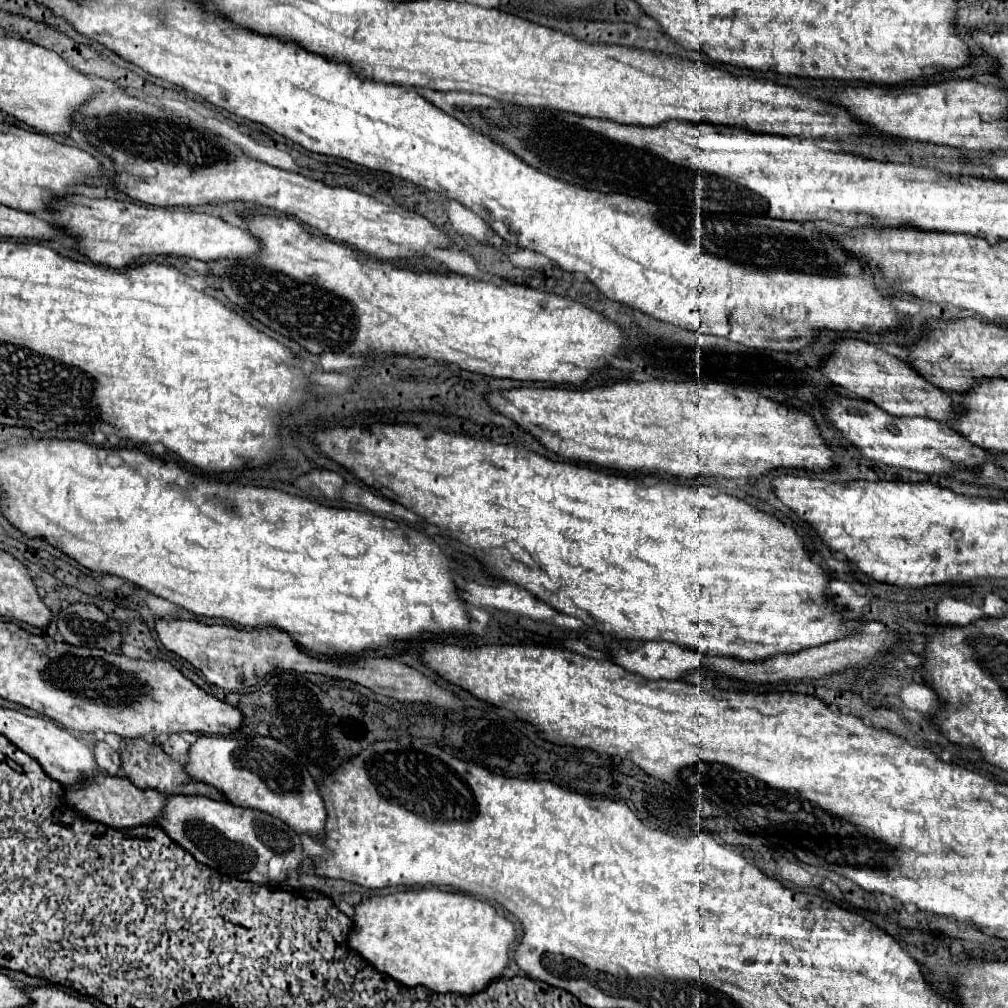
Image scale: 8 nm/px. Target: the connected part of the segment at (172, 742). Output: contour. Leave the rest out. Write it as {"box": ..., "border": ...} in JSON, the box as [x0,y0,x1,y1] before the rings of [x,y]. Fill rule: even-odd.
{"box":[162,735,190,759],"border":[[[170,735],[170,737],[162,743],[162,749],[164,749],[170,757],[174,757],[174,759],[184,759],[184,757],[188,757],[188,753],[190,753],[190,743],[188,743],[186,739],[182,739],[180,735]]]}

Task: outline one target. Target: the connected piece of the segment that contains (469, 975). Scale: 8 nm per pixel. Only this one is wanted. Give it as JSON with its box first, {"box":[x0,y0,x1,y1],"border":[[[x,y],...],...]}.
{"box":[350,889,516,995],"border":[[[416,889],[416,891],[398,891],[398,893],[390,893],[390,895],[382,895],[382,897],[370,897],[368,901],[362,901],[356,907],[356,917],[354,917],[354,931],[350,935],[350,947],[354,951],[358,951],[360,955],[364,955],[364,959],[368,959],[376,969],[386,971],[388,975],[392,975],[396,981],[404,983],[406,987],[414,987],[414,985],[424,985],[430,991],[436,993],[464,993],[464,995],[472,995],[472,993],[480,993],[484,991],[484,987],[488,987],[494,979],[502,977],[502,971],[508,967],[508,951],[516,939],[516,929],[514,925],[504,917],[498,915],[496,909],[490,903],[484,903],[480,899],[474,899],[470,895],[464,893],[450,893],[450,891],[438,891],[438,889]]]}

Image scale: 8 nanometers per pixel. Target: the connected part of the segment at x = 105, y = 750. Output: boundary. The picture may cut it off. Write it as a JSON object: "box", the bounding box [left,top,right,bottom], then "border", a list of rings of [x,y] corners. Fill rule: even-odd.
{"box":[94,741,122,775],"border":[[[98,741],[94,745],[94,757],[100,769],[108,775],[122,775],[122,759],[120,753],[114,751],[106,741]]]}

